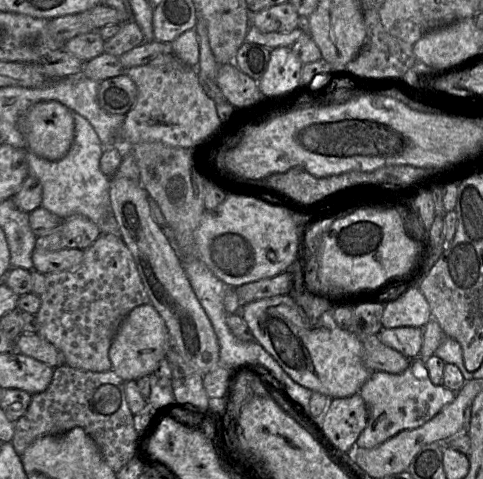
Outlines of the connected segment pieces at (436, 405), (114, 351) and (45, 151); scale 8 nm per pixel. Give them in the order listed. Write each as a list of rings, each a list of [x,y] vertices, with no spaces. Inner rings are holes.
[[[418,356],[410,359],[409,366],[400,374],[372,372],[360,388],[359,394],[366,404],[368,420],[365,429],[354,443],[354,448],[371,449],[403,430],[425,424],[454,400],[456,392],[443,384],[434,385],[429,378],[425,361]]]
[[[151,303],[140,305],[128,313],[121,322],[109,349],[109,359],[114,371],[124,381],[151,375],[159,362],[167,358],[170,335],[163,318]]]
[[[57,101],[33,104],[25,113],[26,150],[49,161],[62,159],[74,140],[72,112]]]

